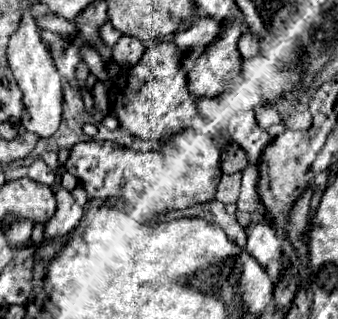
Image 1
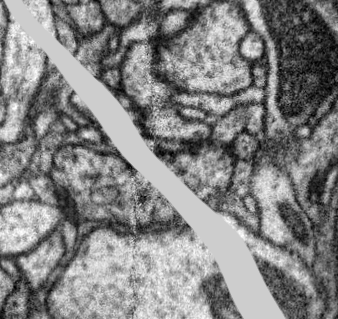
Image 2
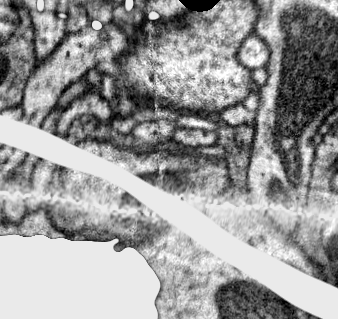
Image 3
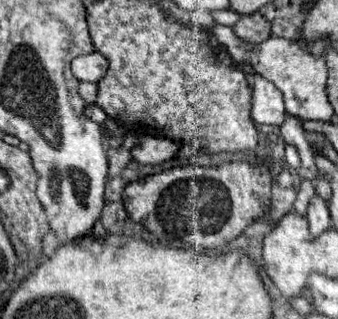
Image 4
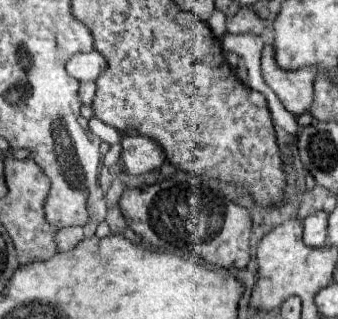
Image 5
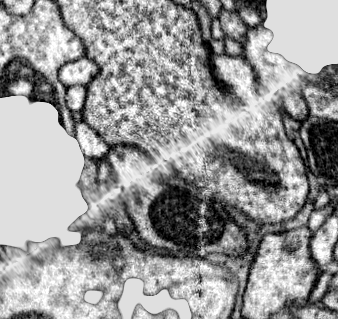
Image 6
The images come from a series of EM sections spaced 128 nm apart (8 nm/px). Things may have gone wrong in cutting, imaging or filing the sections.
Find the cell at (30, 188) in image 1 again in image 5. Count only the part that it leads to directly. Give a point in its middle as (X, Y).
(286, 267)

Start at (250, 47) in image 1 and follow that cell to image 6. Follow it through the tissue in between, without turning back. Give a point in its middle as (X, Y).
(74, 74)

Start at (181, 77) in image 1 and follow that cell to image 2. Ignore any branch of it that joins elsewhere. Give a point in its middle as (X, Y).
(150, 95)

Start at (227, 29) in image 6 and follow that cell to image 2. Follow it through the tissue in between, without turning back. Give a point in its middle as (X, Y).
(89, 19)

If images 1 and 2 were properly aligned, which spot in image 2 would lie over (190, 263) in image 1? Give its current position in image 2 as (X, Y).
(181, 264)

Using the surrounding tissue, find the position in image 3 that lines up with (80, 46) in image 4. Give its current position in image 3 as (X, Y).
(270, 33)

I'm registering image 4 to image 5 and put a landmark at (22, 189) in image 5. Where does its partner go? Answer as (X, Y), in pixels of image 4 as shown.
(18, 181)

